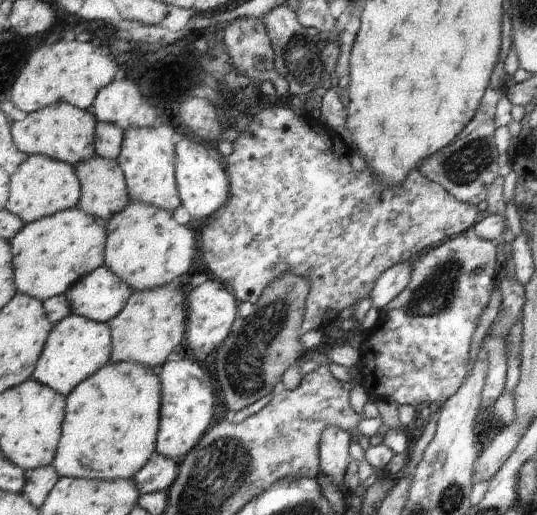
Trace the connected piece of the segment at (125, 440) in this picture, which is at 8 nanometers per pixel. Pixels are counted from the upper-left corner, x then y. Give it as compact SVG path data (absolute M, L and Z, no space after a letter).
M111 363L68 396L62 439L54 461L59 477L105 481L132 480L157 451L162 418L162 383L151 368L133 363Z

